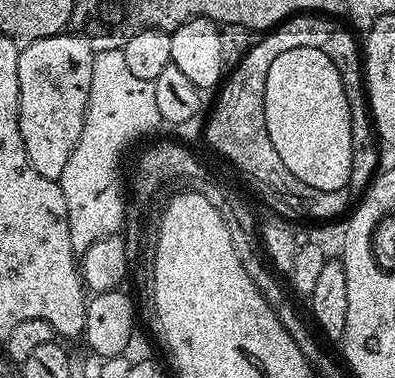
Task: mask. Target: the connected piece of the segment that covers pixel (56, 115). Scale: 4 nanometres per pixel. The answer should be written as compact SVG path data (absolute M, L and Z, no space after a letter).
M62 33L60 35L52 35L51 37L43 37L34 43L26 43L18 50L19 57L19 129L23 137L23 145L27 149L27 157L31 161L31 165L35 165L35 173L43 173L43 177L48 179L60 180L63 168L67 165L67 157L71 157L71 153L75 149L75 145L79 141L79 133L83 133L83 121L87 113L87 101L91 93L91 65L93 64L93 56L95 52L89 46L89 42L81 38L77 33Z

